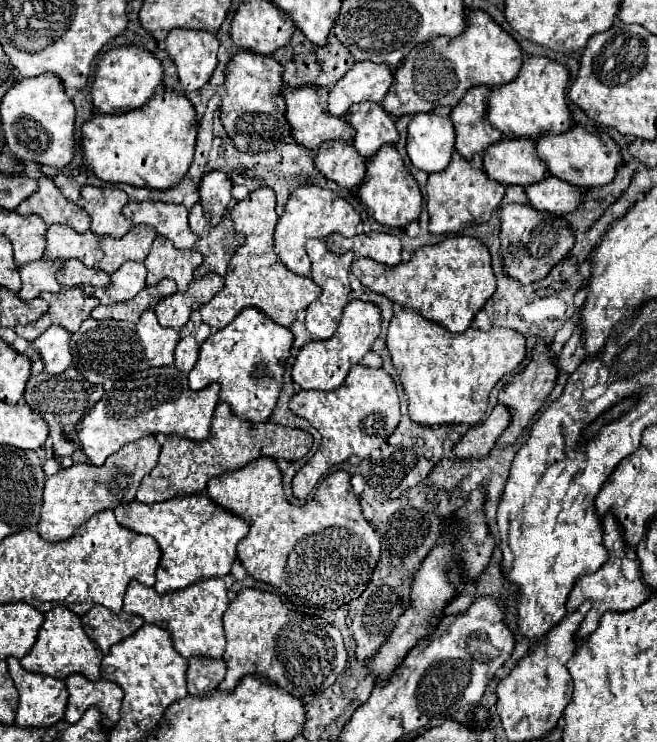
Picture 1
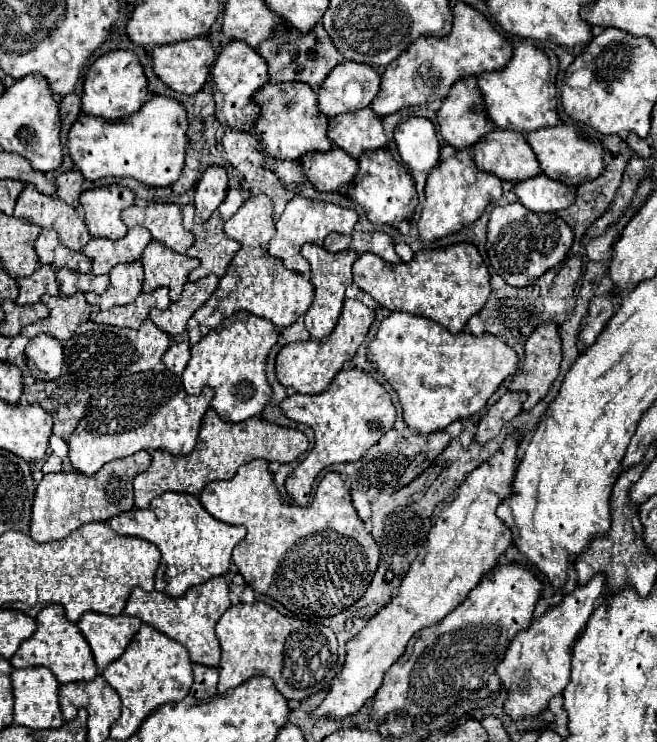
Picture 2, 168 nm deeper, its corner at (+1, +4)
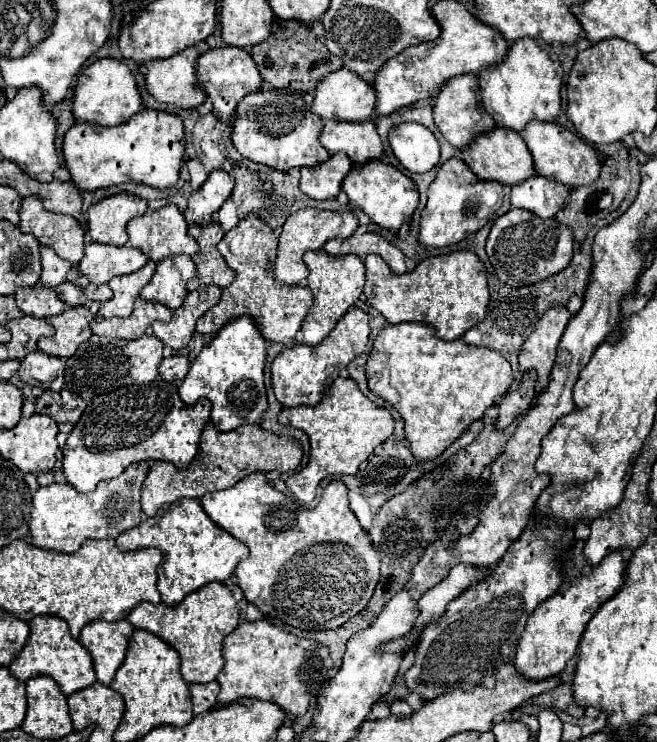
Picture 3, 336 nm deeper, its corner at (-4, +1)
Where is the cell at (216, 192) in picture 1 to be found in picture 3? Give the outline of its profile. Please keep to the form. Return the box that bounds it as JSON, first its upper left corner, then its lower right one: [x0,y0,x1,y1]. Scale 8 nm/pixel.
[185,170,233,224]

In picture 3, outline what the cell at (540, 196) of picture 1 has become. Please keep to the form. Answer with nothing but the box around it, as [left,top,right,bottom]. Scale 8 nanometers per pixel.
[511,176,569,218]

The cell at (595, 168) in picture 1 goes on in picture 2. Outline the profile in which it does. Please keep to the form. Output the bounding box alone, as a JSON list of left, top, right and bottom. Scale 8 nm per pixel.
[526,125,604,185]

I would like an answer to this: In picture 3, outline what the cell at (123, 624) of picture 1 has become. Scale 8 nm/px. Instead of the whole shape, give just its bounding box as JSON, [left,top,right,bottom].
[79,620,135,686]

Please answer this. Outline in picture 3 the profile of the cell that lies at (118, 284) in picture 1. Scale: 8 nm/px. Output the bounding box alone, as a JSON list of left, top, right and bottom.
[95,262,155,318]

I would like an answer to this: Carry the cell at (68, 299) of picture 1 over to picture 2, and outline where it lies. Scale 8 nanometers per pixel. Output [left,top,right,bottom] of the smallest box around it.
[22,291,92,341]

